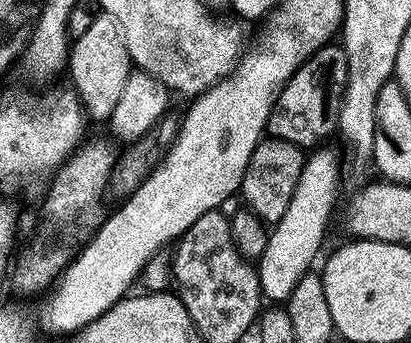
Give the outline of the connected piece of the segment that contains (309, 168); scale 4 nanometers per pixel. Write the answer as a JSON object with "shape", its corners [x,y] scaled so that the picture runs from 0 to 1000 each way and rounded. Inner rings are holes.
{"shape":[[[776,431],[745,452],[730,522],[723,525],[703,601],[684,641],[652,679],[637,743],[625,755],[630,840],[652,883],[696,883],[723,828],[759,784],[766,749],[786,717],[815,586],[825,577],[825,461],[798,431]]]}

